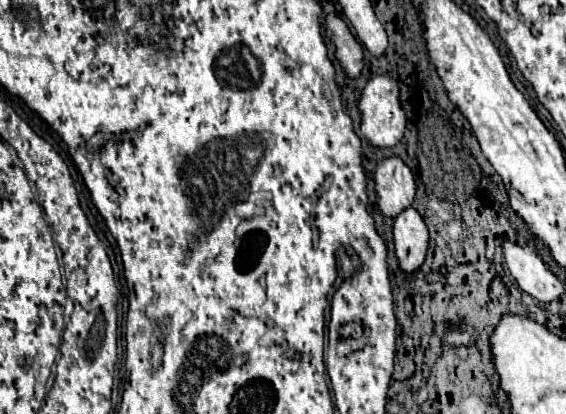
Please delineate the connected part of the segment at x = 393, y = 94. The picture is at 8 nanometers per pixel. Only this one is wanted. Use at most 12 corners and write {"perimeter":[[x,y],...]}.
{"perimeter":[[372,78],[360,98],[360,130],[378,148],[406,132],[400,84]]}

